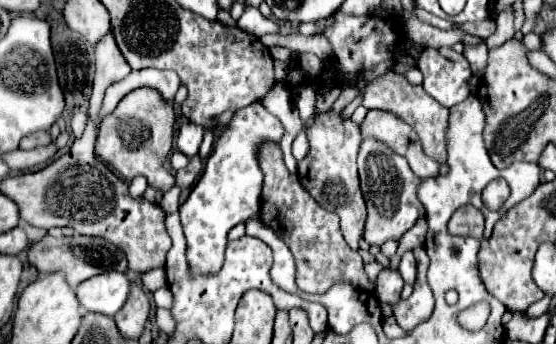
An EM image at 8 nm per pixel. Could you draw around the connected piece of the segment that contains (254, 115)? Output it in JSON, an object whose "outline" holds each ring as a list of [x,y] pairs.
{"outline":[[[261,102],[237,110],[233,120],[215,142],[199,182],[189,198],[181,204],[179,216],[187,238],[187,264],[191,274],[217,274],[225,260],[227,232],[239,222],[249,220],[259,208],[263,174],[257,164],[257,148],[261,142],[279,142],[283,136],[281,122],[269,114]]]}

